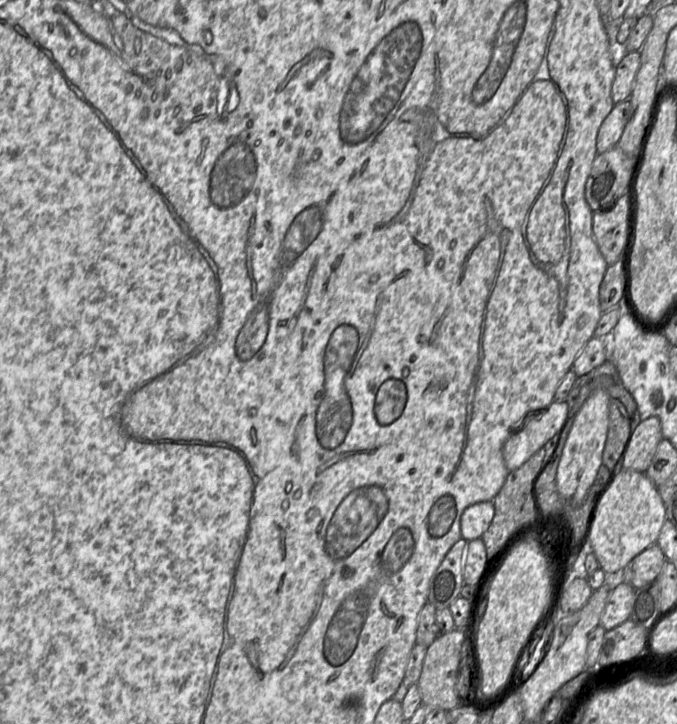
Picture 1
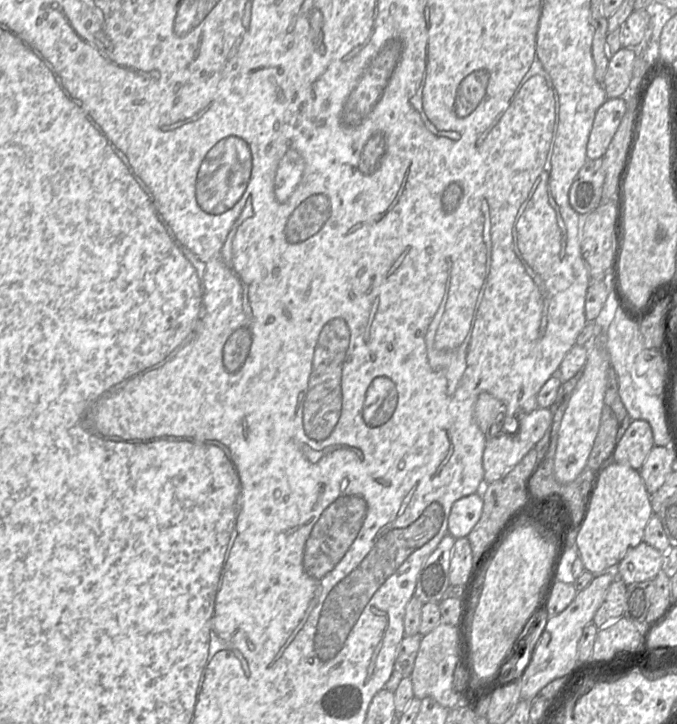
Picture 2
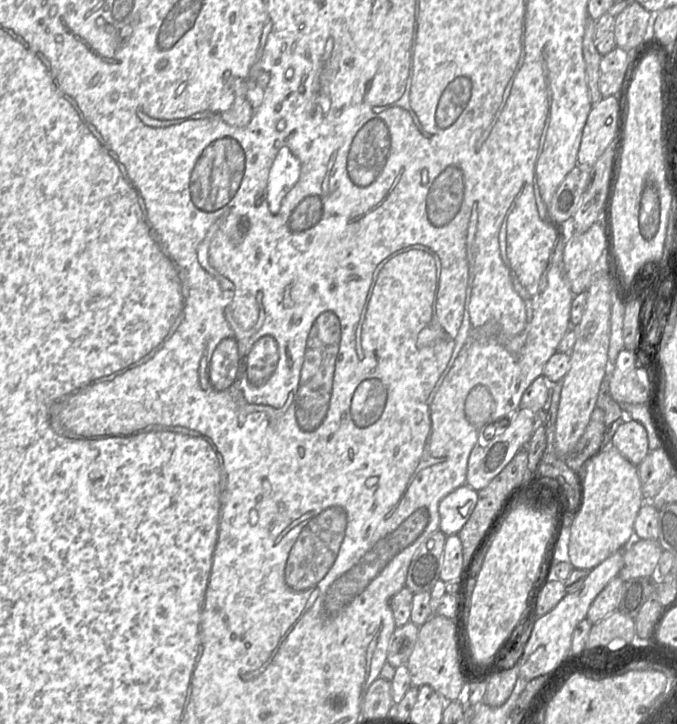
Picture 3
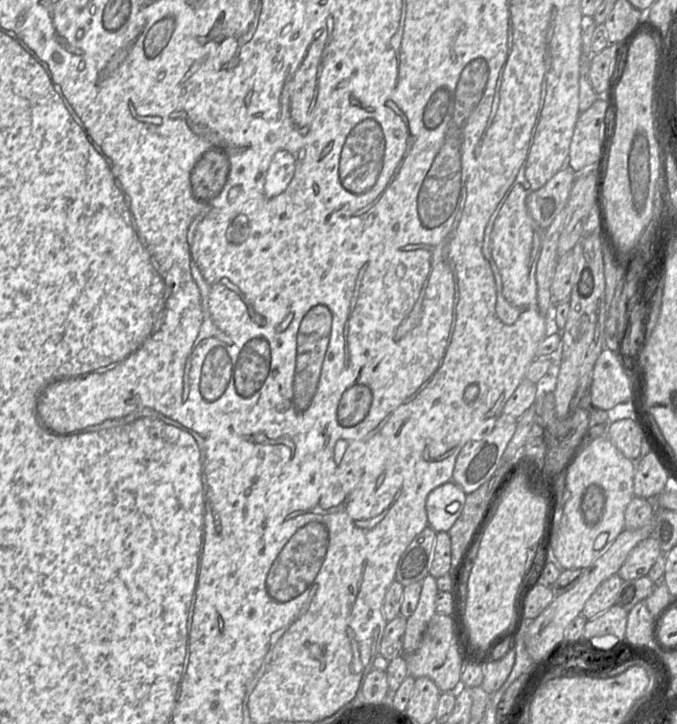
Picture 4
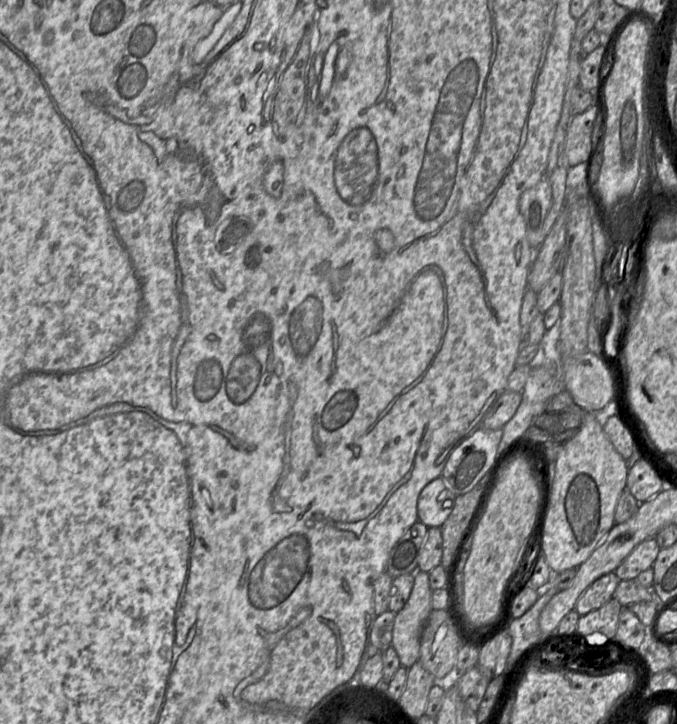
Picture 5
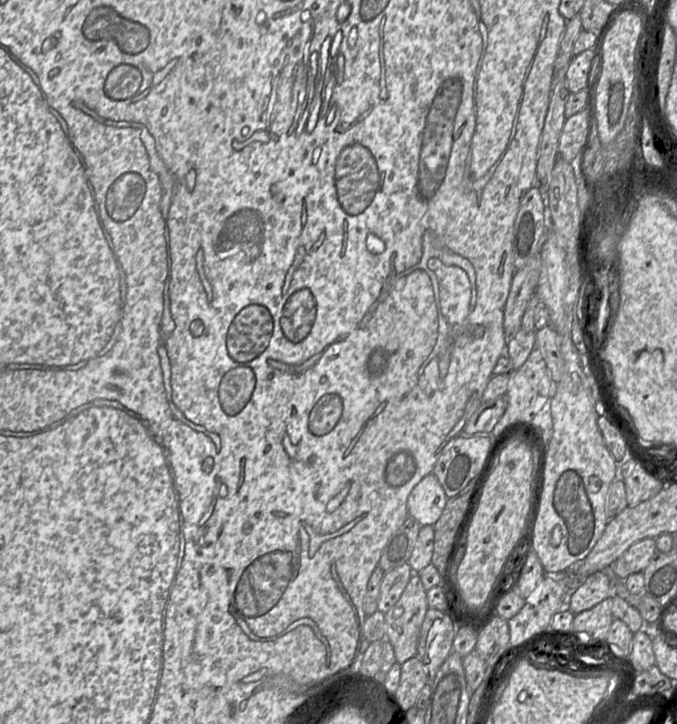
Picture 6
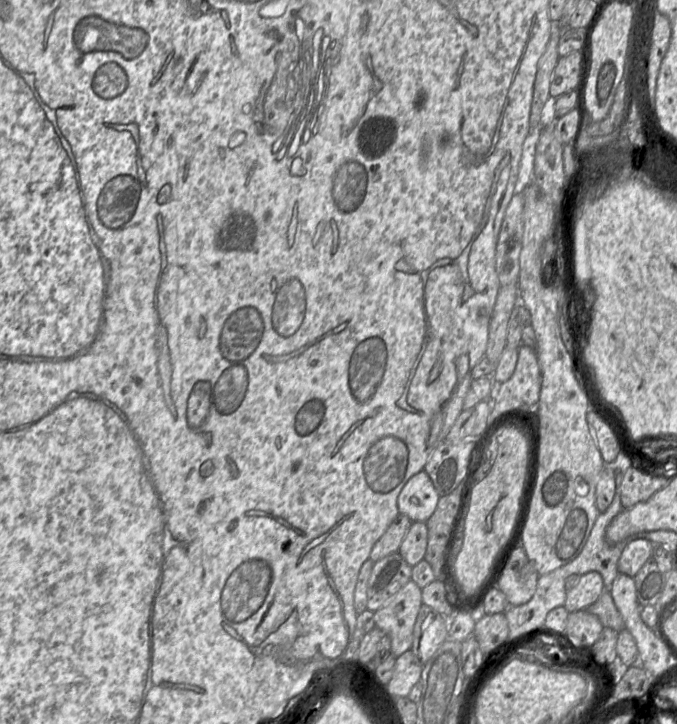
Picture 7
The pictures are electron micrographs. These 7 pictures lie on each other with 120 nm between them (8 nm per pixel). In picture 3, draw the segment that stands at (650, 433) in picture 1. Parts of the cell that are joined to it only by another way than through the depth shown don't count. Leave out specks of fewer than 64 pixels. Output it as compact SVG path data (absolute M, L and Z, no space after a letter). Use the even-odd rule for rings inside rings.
M635 420L624 422L617 428L611 438L611 445L635 466L638 466L649 452L647 431Z

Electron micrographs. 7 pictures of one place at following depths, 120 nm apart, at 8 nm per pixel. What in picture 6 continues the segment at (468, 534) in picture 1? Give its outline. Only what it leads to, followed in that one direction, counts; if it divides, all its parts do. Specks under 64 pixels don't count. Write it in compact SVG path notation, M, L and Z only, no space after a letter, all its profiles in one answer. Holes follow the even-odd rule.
M430 473L411 490L407 498L408 514L422 526L433 526L441 516L447 500L438 479Z

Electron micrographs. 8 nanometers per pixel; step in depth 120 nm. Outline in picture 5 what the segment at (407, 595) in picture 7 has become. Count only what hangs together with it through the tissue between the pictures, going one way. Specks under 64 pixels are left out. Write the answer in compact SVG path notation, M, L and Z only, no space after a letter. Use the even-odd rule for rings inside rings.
M416 571L409 599L395 615L391 646L405 668L419 660L422 630L432 611L431 593L428 573Z

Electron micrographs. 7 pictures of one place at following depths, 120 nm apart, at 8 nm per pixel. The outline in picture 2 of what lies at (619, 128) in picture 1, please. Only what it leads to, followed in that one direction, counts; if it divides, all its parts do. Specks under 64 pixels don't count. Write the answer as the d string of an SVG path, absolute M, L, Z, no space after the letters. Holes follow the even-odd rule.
M624 98L607 99L597 109L587 141L587 159L595 160L604 156L626 110Z

